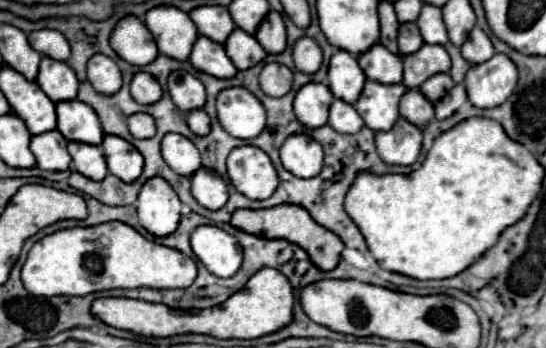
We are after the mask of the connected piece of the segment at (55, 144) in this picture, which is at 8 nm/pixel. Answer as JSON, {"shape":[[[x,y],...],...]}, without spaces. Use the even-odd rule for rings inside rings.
{"shape":[[[51,130],[31,138],[31,152],[37,158],[37,168],[61,172],[67,170],[71,164],[71,156],[67,152],[67,140],[61,132]]]}

